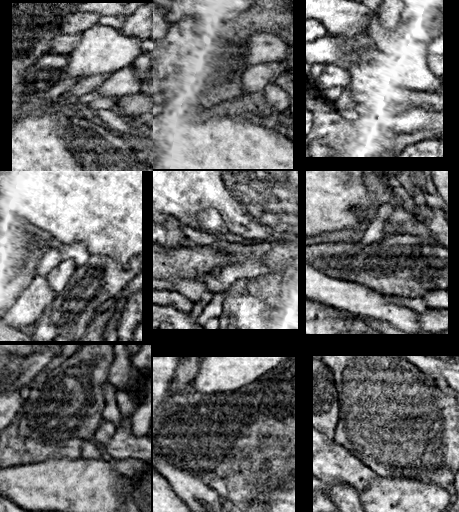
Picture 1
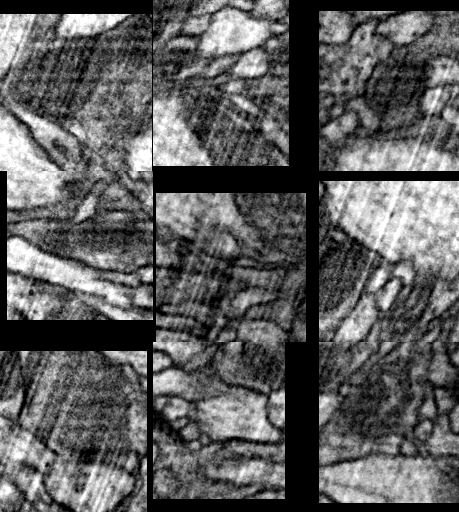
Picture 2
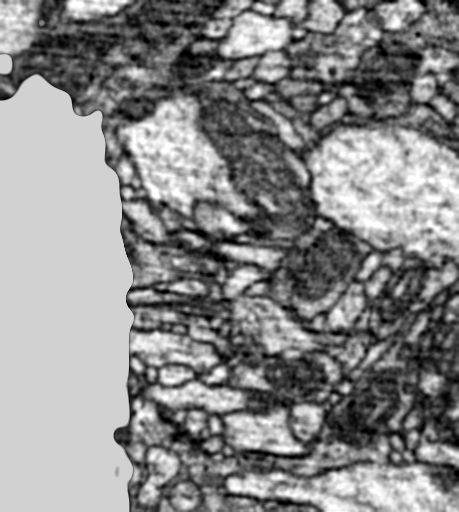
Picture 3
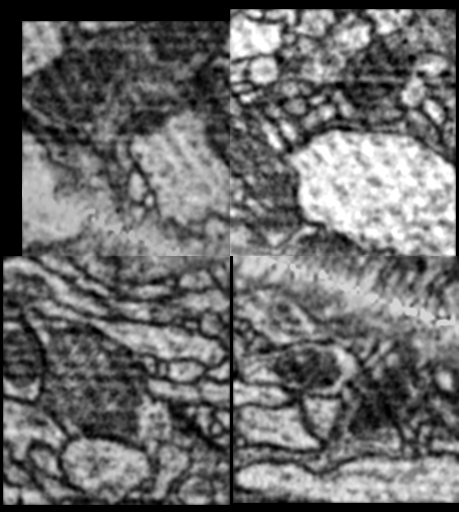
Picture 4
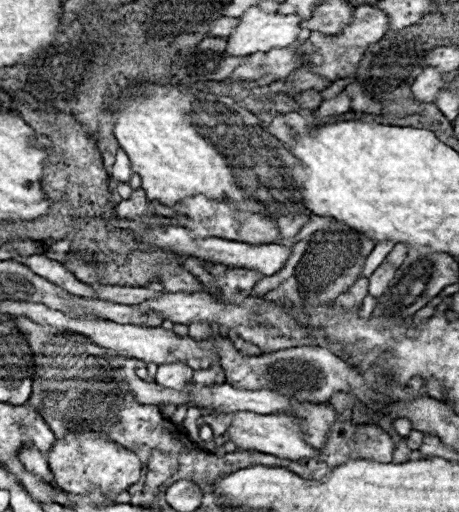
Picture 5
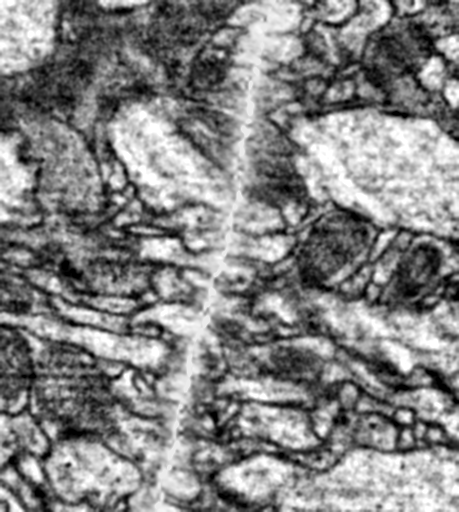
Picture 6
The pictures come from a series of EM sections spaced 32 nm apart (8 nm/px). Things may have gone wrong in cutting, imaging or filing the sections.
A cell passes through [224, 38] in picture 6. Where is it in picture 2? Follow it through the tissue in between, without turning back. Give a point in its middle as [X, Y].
[192, 26]

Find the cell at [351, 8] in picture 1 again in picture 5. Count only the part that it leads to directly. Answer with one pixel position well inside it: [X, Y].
[155, 346]

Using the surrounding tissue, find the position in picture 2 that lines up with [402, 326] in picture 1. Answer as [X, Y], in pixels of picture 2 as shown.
[117, 302]

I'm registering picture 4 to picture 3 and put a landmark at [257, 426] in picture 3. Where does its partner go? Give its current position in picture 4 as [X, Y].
[268, 420]

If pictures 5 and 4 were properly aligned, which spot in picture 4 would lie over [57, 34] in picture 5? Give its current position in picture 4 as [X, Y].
[71, 51]

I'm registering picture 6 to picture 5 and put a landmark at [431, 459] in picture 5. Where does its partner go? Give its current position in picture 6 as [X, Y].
[434, 448]

